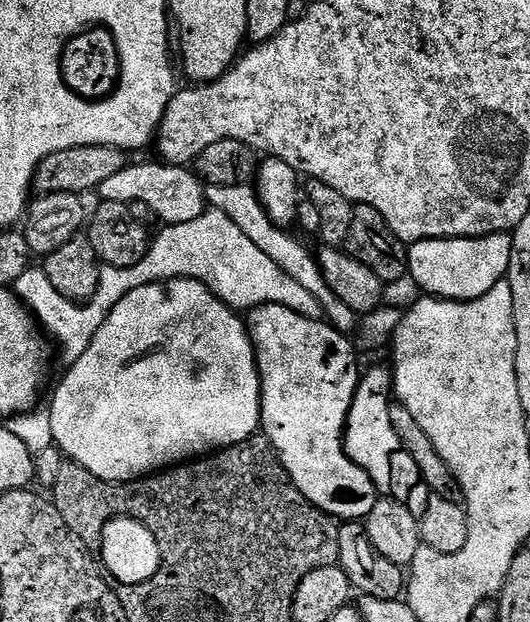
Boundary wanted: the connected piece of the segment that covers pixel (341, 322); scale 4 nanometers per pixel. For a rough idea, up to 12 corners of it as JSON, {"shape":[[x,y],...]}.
{"shape":[[206,186],[212,210],[227,213],[279,269],[317,298],[338,329],[359,322],[331,293],[293,233],[276,227],[256,186]]}

